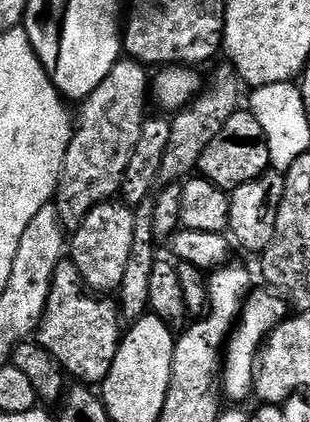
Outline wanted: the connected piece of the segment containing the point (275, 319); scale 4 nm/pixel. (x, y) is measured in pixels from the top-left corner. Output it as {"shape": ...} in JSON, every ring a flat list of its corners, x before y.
{"shape":[[269,288,251,289,242,304,242,313,239,314,237,323,226,339,226,348,222,360,222,377,220,390,223,395,231,398,231,403,242,404,246,397,254,394,254,379,258,376,260,355,264,343,276,327,285,322,288,317,288,306,275,291]]}

